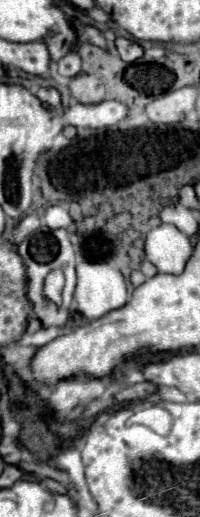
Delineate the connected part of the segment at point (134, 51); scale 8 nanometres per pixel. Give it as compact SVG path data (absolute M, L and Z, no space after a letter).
M120 38L120 52L118 54L120 54L120 58L124 62L134 62L134 60L138 60L142 56L142 48L136 42Z

